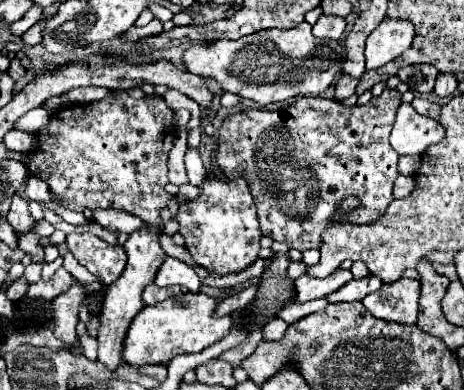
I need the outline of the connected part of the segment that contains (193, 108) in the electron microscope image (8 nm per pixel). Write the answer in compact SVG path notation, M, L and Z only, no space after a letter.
M170 89L166 95L164 95L164 101L170 109L188 109L192 113L192 119L190 119L190 125L187 126L188 131L192 131L194 127L198 127L200 124L200 105L190 99L188 95L176 91L176 89Z

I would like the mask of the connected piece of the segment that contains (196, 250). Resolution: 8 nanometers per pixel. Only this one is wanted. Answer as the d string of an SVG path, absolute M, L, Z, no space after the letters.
M206 177L198 185L198 189L200 195L180 207L180 233L186 239L186 249L196 263L220 275L246 269L256 261L262 237L256 217L256 205L252 201L248 183L244 181L244 177Z

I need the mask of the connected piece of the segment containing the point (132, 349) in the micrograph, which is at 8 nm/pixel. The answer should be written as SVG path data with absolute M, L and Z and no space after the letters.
M180 293L172 299L166 299L158 305L144 307L132 327L128 329L128 339L124 341L124 361L128 365L152 365L152 363L168 363L172 357L180 353L200 353L216 341L224 339L234 321L230 315L216 317L216 299L206 293Z

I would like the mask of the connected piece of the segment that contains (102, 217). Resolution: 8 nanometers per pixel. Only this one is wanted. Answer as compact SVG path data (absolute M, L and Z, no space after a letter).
M94 209L92 213L94 213L94 221L96 223L100 223L102 227L112 229L112 231L134 233L134 231L146 227L146 223L140 217L130 215L126 211L118 211L118 209Z

